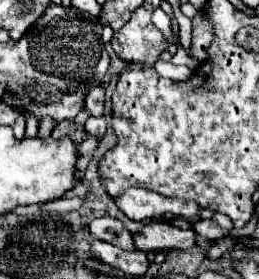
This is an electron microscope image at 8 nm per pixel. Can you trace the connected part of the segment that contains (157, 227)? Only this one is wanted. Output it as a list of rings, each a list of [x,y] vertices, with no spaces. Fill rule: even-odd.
[[[153,222],[147,224],[143,230],[139,230],[135,236],[135,246],[143,252],[147,250],[169,250],[169,248],[181,248],[189,250],[197,246],[197,232],[193,228],[179,228],[171,226],[169,222]]]

